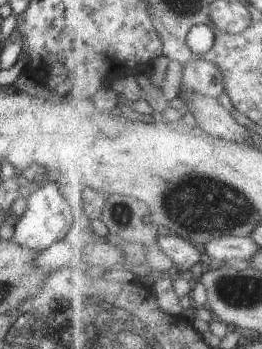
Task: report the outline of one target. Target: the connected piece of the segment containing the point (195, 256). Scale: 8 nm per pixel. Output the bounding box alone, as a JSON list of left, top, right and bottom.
[158,232,202,273]

